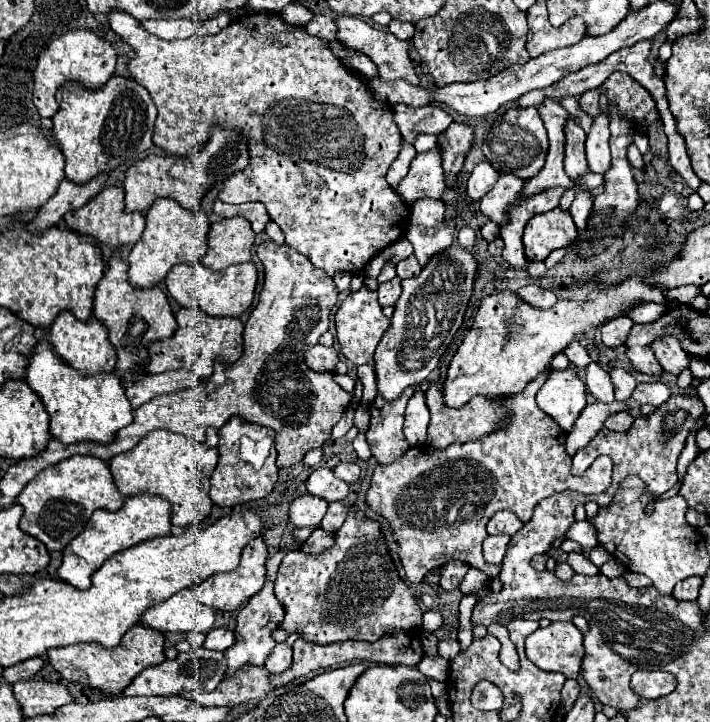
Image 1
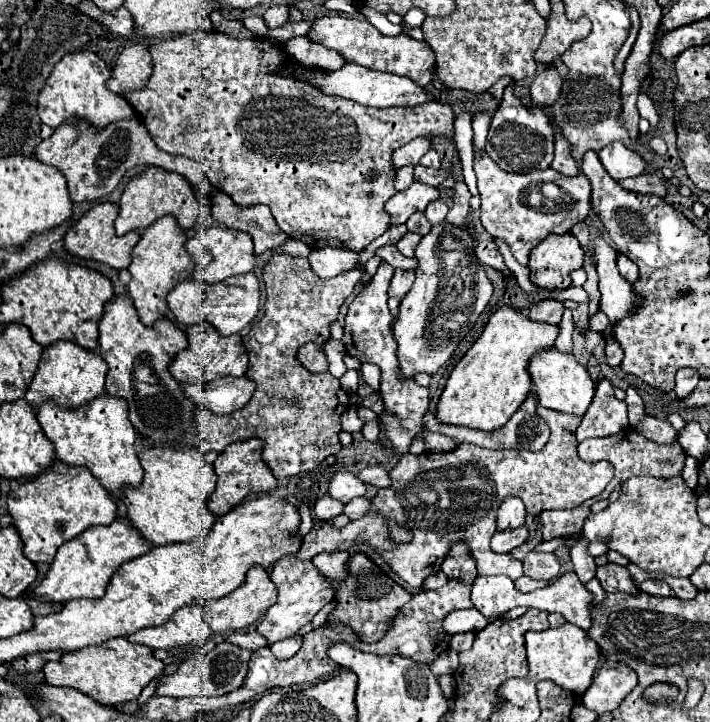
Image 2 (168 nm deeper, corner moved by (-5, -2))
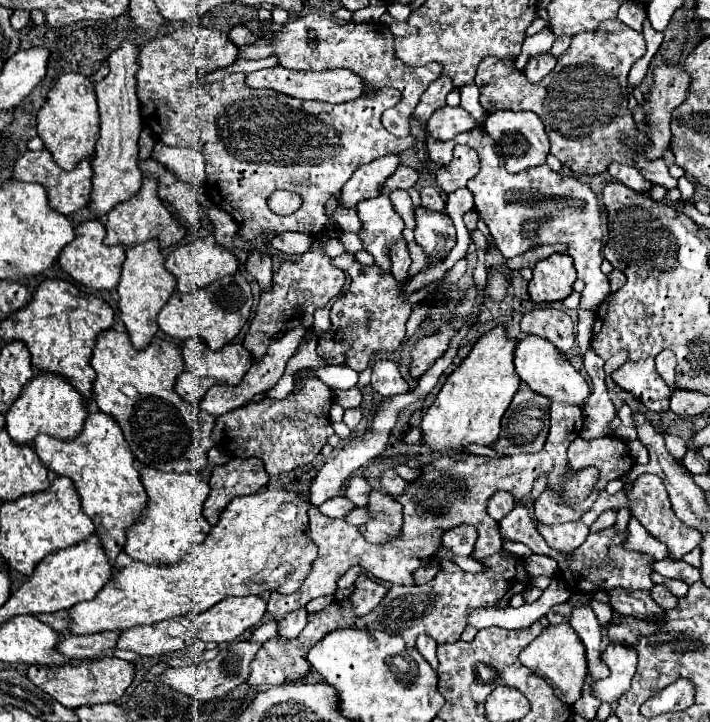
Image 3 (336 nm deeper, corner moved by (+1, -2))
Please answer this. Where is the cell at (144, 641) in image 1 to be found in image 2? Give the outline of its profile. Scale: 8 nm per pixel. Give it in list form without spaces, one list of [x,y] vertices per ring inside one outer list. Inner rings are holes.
[[[112,638],[104,642],[104,646],[88,646],[62,654],[58,662],[48,662],[44,666],[44,674],[46,682],[52,686],[72,686],[104,706],[118,706],[136,700],[144,686],[164,672],[164,666],[166,664],[154,656],[152,648],[138,646],[126,638]]]

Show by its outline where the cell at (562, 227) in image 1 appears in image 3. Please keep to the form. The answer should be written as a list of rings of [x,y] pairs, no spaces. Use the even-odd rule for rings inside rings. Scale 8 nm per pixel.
[[[552,254],[534,266],[534,278],[528,286],[530,300],[534,304],[564,300],[572,294],[574,280],[576,268],[572,258],[566,254]]]

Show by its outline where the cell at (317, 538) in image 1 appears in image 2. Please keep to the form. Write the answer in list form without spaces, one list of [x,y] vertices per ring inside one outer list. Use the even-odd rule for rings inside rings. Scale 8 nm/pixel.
[[[340,550],[336,554],[316,554],[314,566],[320,568],[320,572],[326,574],[326,578],[342,580],[346,576],[348,558],[350,558],[350,554],[344,552],[344,550]]]

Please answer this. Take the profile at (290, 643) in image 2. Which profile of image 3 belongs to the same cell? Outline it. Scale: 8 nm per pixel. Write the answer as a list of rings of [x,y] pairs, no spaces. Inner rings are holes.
[[[306,608],[294,610],[294,612],[286,614],[286,618],[282,618],[282,622],[278,622],[280,636],[284,636],[284,638],[296,638],[296,636],[304,630],[306,622],[308,622],[308,612],[306,612]]]

